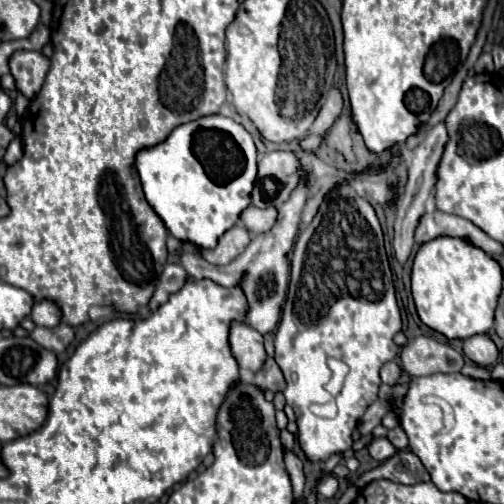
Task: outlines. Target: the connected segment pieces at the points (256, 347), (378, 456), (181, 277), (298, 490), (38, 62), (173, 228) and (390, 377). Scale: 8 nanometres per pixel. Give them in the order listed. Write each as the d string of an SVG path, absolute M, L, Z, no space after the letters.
M232 321L230 323L230 351L240 367L246 367L250 371L258 371L266 359L266 351L262 345L262 335L248 327L244 321Z
M386 437L374 439L374 441L370 443L368 451L370 451L370 457L372 457L372 459L376 459L376 461L380 461L380 463L384 463L386 459L390 459L390 457L396 453L394 445L392 445Z
M174 263L166 265L164 273L162 273L162 277L158 281L156 293L148 303L148 311L154 311L154 307L164 305L172 293L176 293L176 291L180 291L180 287L184 287L186 279L188 279L188 273L184 271L184 267L174 265Z
M288 451L284 459L286 459L288 475L290 475L290 479L292 479L294 497L296 497L296 499L302 499L302 491L304 491L304 483L306 483L306 477L304 477L304 471L302 471L302 461L300 461L292 451Z
M14 51L10 55L10 73L16 79L18 89L28 97L36 97L44 85L50 61L38 51Z
M208 115L176 127L164 143L158 143L152 149L142 149L136 155L136 171L146 201L164 221L170 235L200 249L212 249L216 247L220 235L236 225L240 211L250 205L250 193L256 179L256 147L250 133L240 123L224 115Z
M390 361L390 363L386 363L386 365L382 367L382 371L380 371L380 377L382 377L382 381L384 381L386 385L394 385L394 383L398 381L400 373L402 373L402 369L398 367L398 363Z

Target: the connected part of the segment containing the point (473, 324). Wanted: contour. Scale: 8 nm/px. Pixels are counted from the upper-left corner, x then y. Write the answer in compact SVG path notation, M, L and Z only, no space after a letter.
M438 237L424 243L412 265L412 297L418 317L430 329L448 339L468 339L488 333L502 289L502 269L482 249L464 239Z

